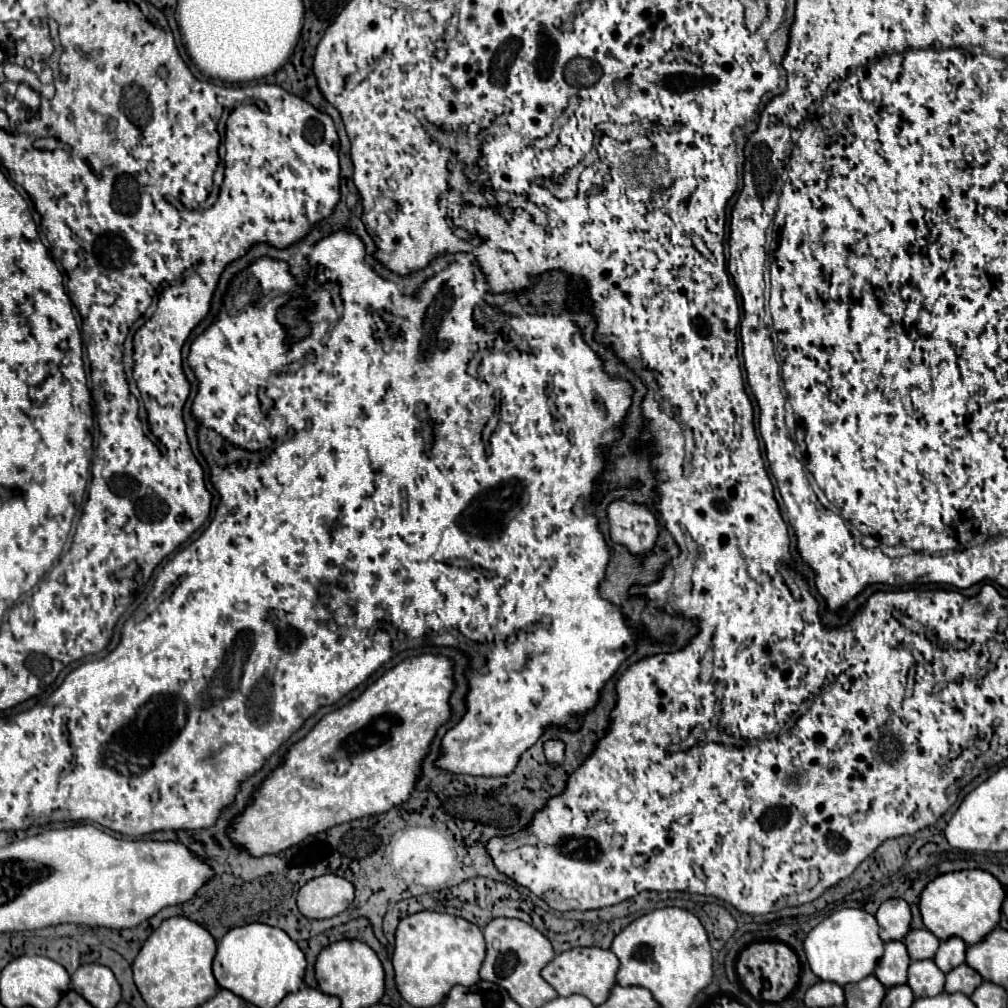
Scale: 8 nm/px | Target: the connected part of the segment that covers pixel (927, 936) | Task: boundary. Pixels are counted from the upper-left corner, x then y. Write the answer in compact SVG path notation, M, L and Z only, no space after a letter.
M922 928L922 930L910 930L908 936L904 938L904 944L908 948L910 960L926 960L934 958L940 940L930 930Z

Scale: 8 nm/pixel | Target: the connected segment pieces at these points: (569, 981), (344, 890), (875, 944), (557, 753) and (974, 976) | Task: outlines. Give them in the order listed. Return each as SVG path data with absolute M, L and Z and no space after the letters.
M572 948L562 954L558 954L552 962L548 962L542 968L542 978L560 994L560 996L572 996L582 994L586 996L594 1006L604 1004L610 990L616 984L616 972L618 972L618 958L610 950L602 948Z
M336 874L308 880L298 890L298 910L306 918L332 918L344 912L354 900L354 886Z
M844 908L824 918L808 932L804 940L804 952L812 972L820 980L844 986L850 982L860 982L874 972L876 962L884 954L884 942L878 936L878 924L872 914L856 908Z
M546 740L544 742L544 754L550 764L560 764L562 762L562 742L558 740Z
M960 964L946 974L946 992L962 992L970 996L982 984L982 976L968 964Z

